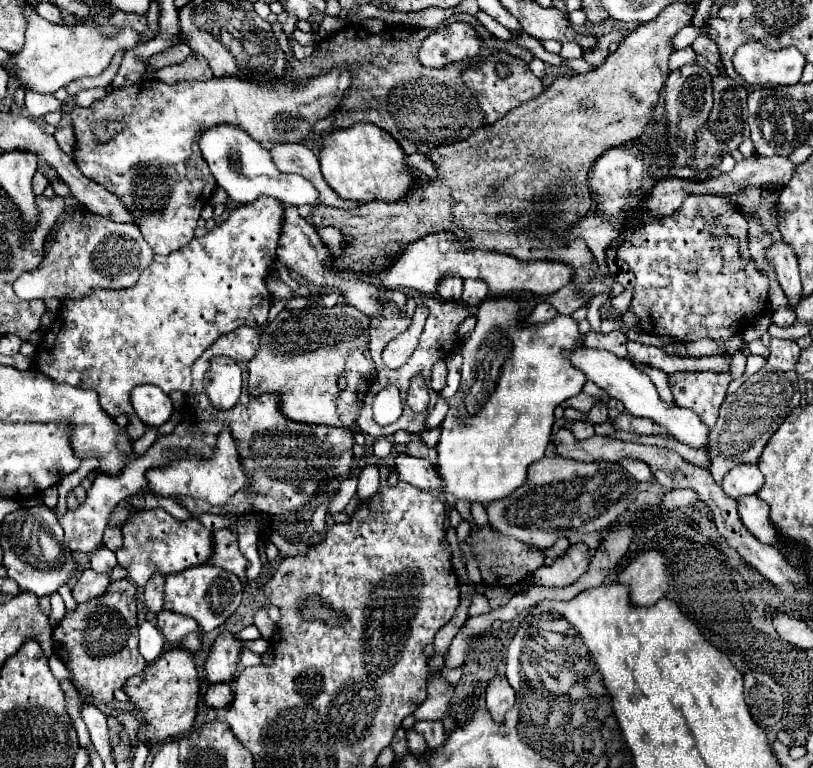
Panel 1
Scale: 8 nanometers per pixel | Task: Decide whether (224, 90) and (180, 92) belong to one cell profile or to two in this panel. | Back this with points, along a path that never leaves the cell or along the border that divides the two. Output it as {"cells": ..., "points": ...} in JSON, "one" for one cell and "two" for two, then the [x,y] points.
{"cells":"one","points":[[201,92]]}

